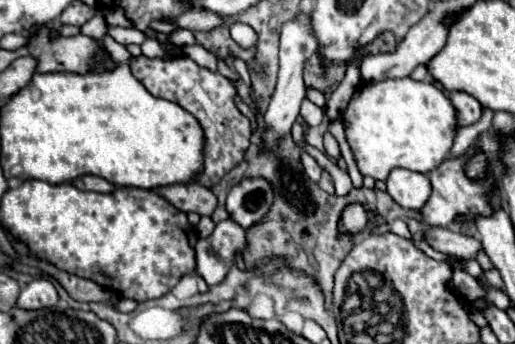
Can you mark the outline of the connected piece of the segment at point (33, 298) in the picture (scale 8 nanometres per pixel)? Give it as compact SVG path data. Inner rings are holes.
M34 279L30 281L18 295L18 307L20 309L44 309L44 307L52 307L58 301L58 293L54 289L54 285L48 279Z

